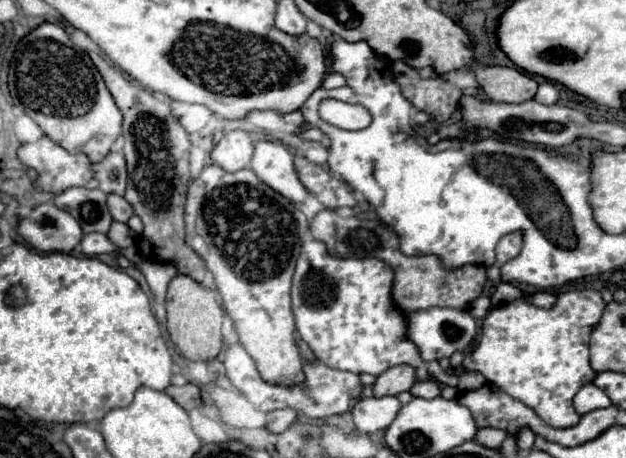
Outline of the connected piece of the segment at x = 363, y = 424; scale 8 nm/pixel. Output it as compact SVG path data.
M364 397L352 409L354 425L362 433L388 429L398 415L398 409L402 409L402 403L396 397Z

